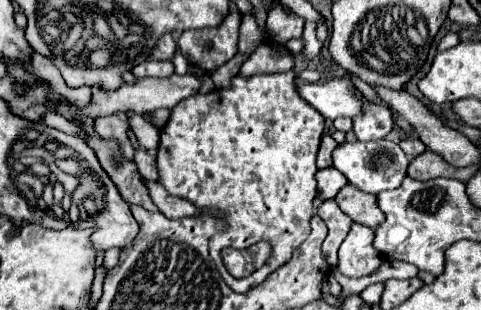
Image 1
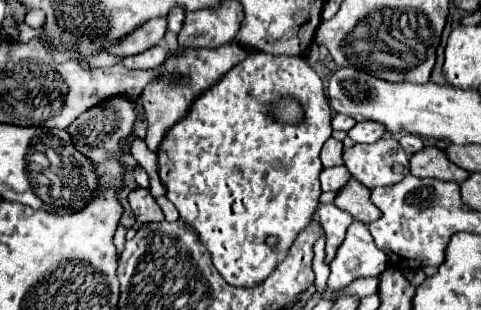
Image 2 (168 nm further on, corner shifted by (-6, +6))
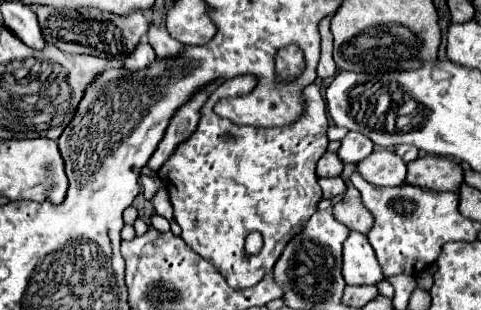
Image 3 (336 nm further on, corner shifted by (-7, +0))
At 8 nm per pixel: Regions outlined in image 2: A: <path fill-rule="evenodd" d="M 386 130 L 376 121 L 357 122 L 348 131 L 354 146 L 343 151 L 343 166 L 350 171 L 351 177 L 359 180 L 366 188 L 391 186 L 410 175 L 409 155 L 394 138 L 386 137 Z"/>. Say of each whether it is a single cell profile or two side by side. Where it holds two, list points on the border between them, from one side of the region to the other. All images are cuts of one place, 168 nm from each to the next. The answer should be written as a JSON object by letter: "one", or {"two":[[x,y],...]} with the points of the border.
{"A":{"two":[[385,136],[370,143],[354,144]]}}

